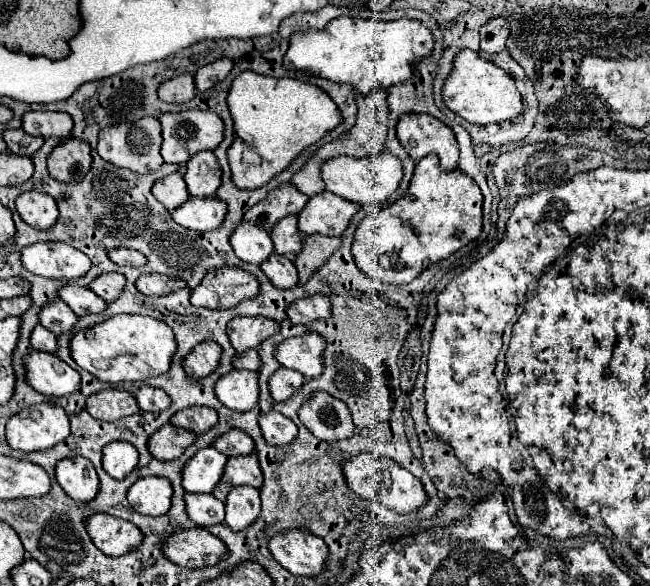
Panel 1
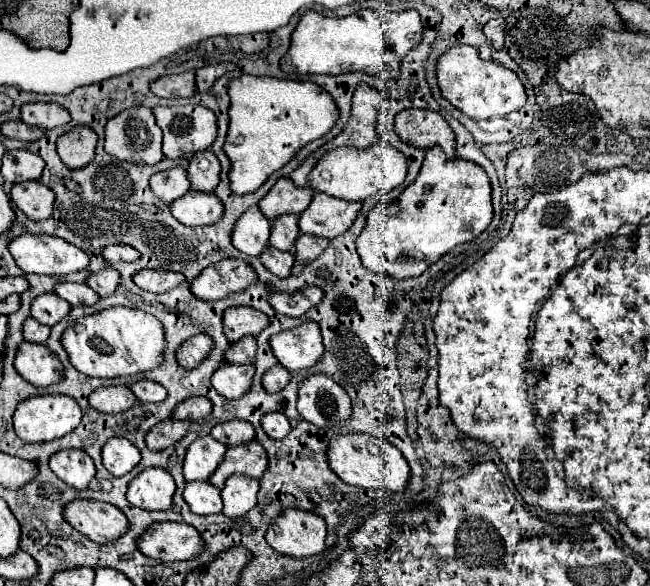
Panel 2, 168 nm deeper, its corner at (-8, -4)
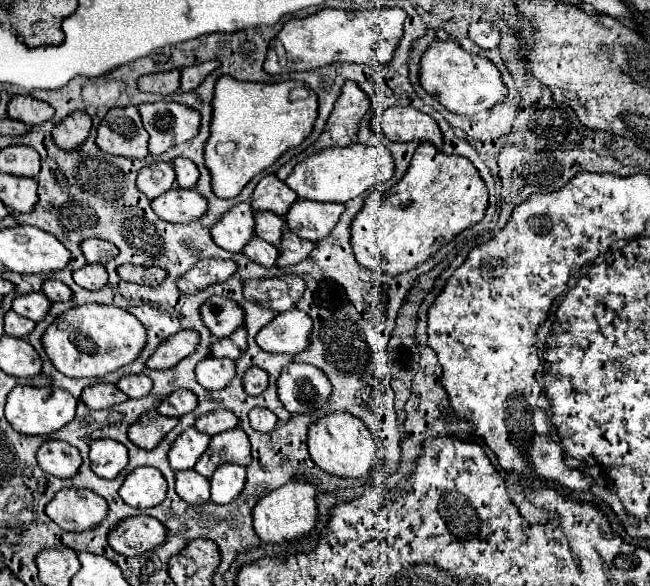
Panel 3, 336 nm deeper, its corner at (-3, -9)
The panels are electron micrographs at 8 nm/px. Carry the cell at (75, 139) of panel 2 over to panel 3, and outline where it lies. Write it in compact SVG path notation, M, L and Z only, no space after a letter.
M73 111L69 117L65 117L59 125L53 127L53 139L65 151L73 151L81 143L85 143L89 129L91 117L85 111Z

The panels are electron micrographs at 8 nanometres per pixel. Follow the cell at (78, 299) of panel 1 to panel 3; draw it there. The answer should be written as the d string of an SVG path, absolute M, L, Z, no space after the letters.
M47 279L43 283L43 293L51 301L67 301L67 299L71 299L71 289L65 283L57 281L57 279Z

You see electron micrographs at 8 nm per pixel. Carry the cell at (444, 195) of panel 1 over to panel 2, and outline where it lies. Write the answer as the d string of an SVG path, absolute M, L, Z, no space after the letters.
M434 146L426 152L416 182L396 202L378 204L368 214L366 228L356 238L362 266L398 280L424 274L452 248L474 240L488 228L492 222L490 192L490 180L480 166L462 158L448 162L444 152Z

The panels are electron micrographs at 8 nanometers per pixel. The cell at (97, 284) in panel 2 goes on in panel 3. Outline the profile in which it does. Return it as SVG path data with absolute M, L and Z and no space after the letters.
M85 265L73 271L73 281L83 289L97 291L107 285L107 271L103 265Z

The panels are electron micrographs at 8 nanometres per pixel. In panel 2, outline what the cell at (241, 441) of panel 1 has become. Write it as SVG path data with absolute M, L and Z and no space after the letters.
M234 420L234 422L224 422L214 426L210 436L222 442L224 446L246 446L256 438L256 432L248 422Z

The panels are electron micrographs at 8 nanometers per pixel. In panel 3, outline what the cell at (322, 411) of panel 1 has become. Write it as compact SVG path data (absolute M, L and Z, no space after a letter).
M287 363L277 379L277 395L289 413L311 413L327 405L331 383L307 363Z

